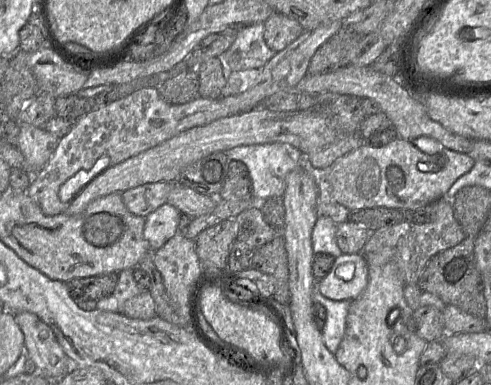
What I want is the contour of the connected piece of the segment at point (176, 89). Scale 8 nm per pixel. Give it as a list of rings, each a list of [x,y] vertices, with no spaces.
[[[180,62],[173,68],[160,70],[127,83],[113,85],[93,98],[93,109],[102,108],[116,100],[147,87],[155,87],[170,104],[184,104],[199,97],[198,68]]]

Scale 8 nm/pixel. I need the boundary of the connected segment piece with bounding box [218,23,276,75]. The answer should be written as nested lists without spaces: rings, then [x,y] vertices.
[[[256,23],[239,29],[233,44],[218,58],[230,75],[231,71],[262,69],[275,54],[264,40],[264,24]]]

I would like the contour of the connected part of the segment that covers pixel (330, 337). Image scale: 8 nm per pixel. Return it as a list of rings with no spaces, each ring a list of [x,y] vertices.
[[[316,281],[312,299],[314,303],[319,303],[326,309],[326,321],[321,329],[321,334],[327,349],[335,354],[345,334],[346,320],[351,301],[335,301],[326,298],[316,288]]]

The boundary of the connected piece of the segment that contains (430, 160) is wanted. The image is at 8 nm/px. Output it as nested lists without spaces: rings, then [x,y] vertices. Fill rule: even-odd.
[[[399,137],[384,146],[364,142],[328,169],[319,170],[325,171],[333,199],[349,211],[374,207],[402,211],[421,209],[444,196],[475,162],[469,154],[444,148],[431,138],[408,141]]]

